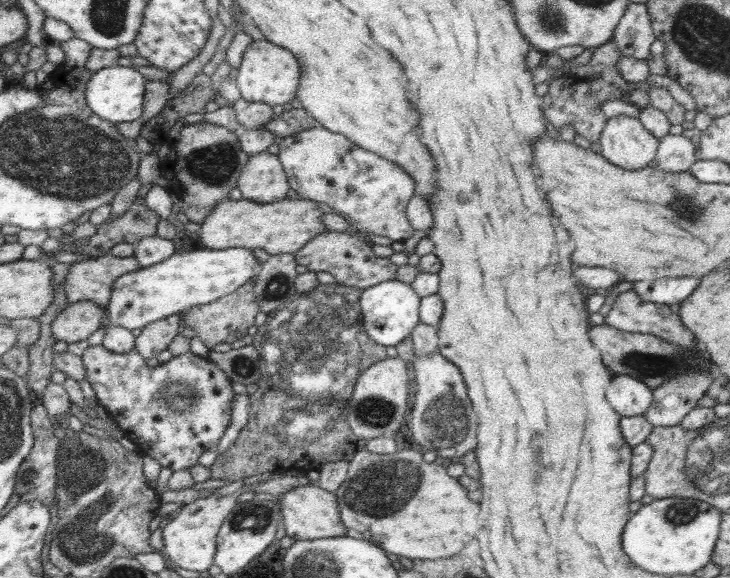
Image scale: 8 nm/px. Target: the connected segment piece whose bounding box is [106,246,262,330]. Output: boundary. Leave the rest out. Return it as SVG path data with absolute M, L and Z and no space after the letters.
M198 246L192 251L176 251L170 258L166 258L158 264L152 264L152 266L146 266L146 268L141 267L136 272L122 274L120 278L114 280L112 294L110 294L111 300L106 308L108 322L111 326L124 326L128 330L136 330L136 328L142 329L146 324L162 320L173 314L186 314L192 306L215 302L222 296L228 296L232 292L236 292L240 286L244 286L252 278L256 279L261 265L252 250L244 247L220 250Z

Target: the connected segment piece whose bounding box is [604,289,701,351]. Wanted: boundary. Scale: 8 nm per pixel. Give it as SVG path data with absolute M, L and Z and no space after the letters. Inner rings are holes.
M633 289L618 295L618 298L614 300L614 304L612 304L612 308L610 308L607 316L604 317L604 320L608 326L612 326L621 331L654 335L674 344L678 344L680 347L698 349L698 351L701 351L701 347L699 347L700 344L695 341L694 333L688 330L688 327L684 325L678 314L672 312L668 305L653 304L641 300Z

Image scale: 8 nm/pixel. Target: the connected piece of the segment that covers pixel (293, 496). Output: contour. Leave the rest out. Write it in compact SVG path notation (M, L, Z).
M317 484L296 485L276 498L286 533L295 541L346 536L346 527L340 521L337 496Z

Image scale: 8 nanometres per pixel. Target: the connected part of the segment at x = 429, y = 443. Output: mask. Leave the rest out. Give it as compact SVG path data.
M440 353L414 357L416 393L412 395L407 422L414 444L423 451L436 452L442 458L464 456L478 446L478 416L468 396L468 387L455 364Z

